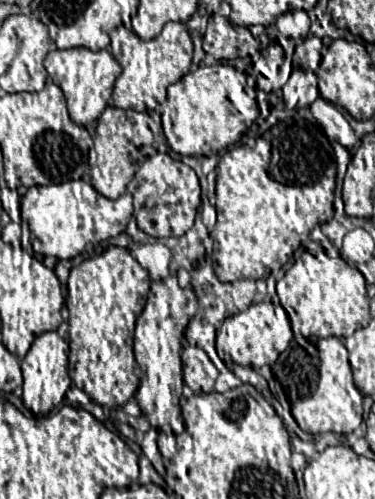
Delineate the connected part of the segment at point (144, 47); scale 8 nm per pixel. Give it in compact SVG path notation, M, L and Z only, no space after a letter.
M166 23L162 33L150 41L140 39L134 31L126 27L116 27L110 33L110 51L122 67L122 75L114 85L114 105L118 109L152 111L164 103L168 85L180 81L192 63L192 39L184 23Z

